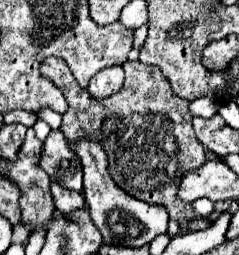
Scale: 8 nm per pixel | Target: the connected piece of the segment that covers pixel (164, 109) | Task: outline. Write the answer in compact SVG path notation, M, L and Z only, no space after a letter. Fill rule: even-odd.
M47 58L41 64L41 72L45 72L45 76L57 84L69 104L67 112L63 114L63 134L71 146L81 136L89 136L91 140L103 144L109 156L109 174L129 196L147 204L165 206L169 218L179 226L187 226L187 232L197 232L211 226L211 220L195 214L191 204L177 200L181 176L205 164L207 154L193 134L189 102L173 94L173 88L165 80L161 68L145 66L139 60L125 62L125 84L121 92L103 100L95 100L85 88L81 88L61 58ZM105 116L121 116L121 124L117 124L111 136L103 136L101 132Z

